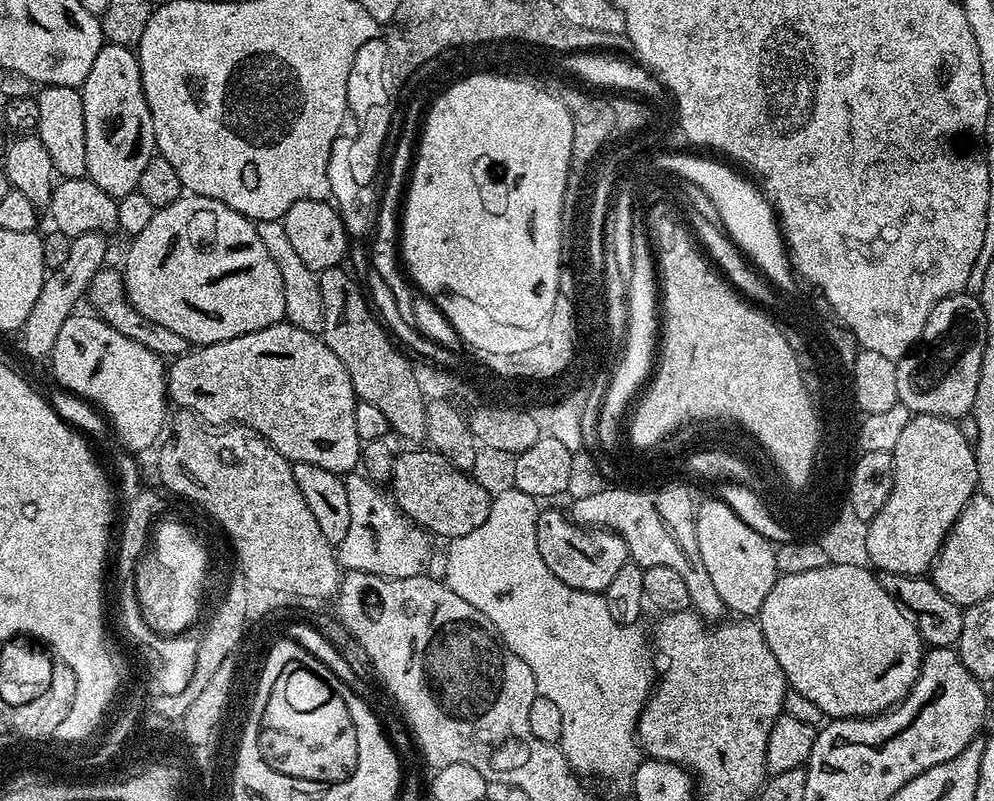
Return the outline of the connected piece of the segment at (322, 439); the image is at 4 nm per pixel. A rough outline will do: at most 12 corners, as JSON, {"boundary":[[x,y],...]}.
{"boundary":[[287,322],[171,361],[168,398],[290,462],[361,463],[346,366]]}

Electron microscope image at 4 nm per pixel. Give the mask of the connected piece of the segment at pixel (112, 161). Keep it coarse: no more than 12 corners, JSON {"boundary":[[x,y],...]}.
{"boundary":[[105,43],[78,91],[87,179],[137,191],[156,152],[139,55]]}

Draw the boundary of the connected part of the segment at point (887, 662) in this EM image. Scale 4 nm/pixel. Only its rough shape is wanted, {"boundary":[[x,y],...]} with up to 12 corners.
{"boundary":[[868,566],[780,576],[758,623],[791,691],[878,716],[915,619]]}

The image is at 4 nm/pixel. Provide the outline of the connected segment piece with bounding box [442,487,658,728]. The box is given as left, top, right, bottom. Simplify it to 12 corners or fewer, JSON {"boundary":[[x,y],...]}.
{"boundary":[[493,495],[442,579],[484,610],[562,728],[636,728],[658,676],[601,593]]}

